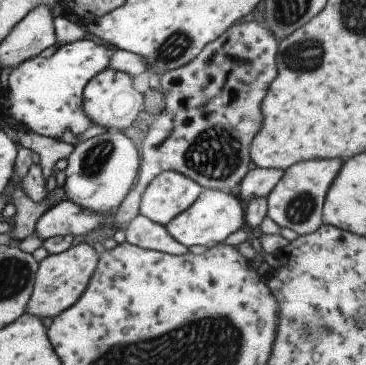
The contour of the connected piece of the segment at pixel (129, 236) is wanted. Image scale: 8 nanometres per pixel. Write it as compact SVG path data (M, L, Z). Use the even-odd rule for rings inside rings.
M136 215L124 226L125 241L134 246L171 255L184 254L188 249L169 236L165 226Z

